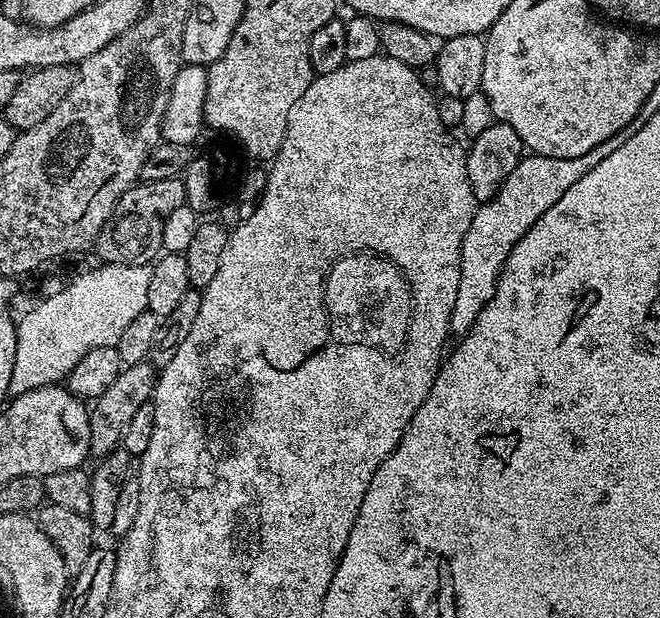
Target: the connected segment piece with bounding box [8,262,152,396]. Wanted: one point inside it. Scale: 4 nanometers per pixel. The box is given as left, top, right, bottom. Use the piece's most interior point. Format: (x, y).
(93, 310)

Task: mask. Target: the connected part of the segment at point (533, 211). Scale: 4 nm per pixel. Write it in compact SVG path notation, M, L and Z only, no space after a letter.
M612 136L606 142L594 146L590 154L582 154L578 158L550 158L535 154L525 155L523 160L510 170L510 178L502 182L502 186L496 192L492 200L485 200L477 207L474 218L470 222L470 230L466 230L462 242L462 258L460 259L460 281L458 282L458 298L454 298L454 310L452 311L451 331L463 334L470 330L470 326L478 318L478 314L486 306L486 302L494 294L496 278L500 275L500 269L504 267L510 250L606 154L610 154L622 143L620 136Z

